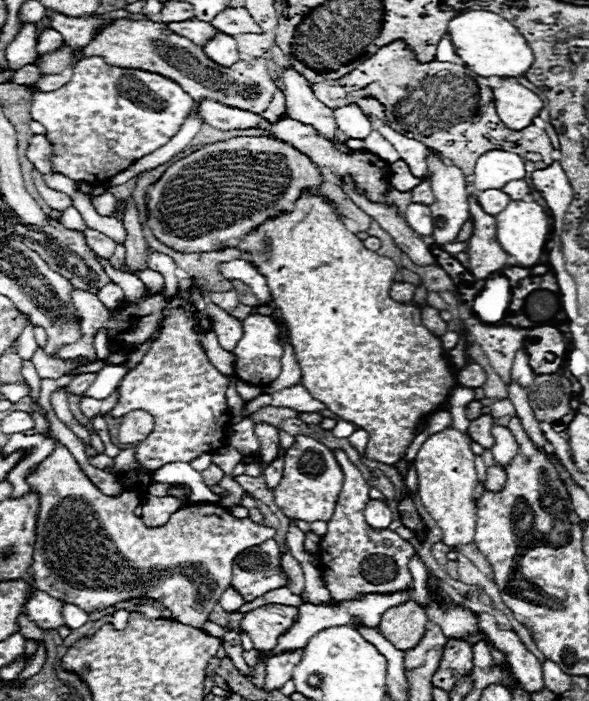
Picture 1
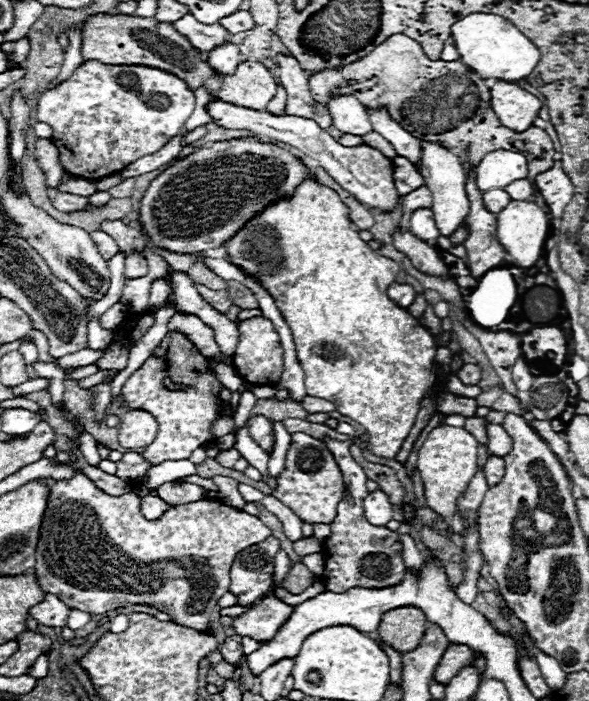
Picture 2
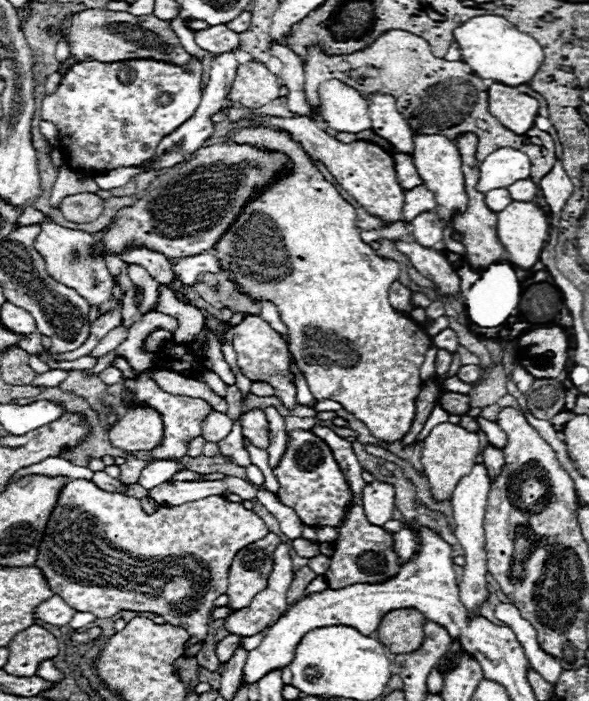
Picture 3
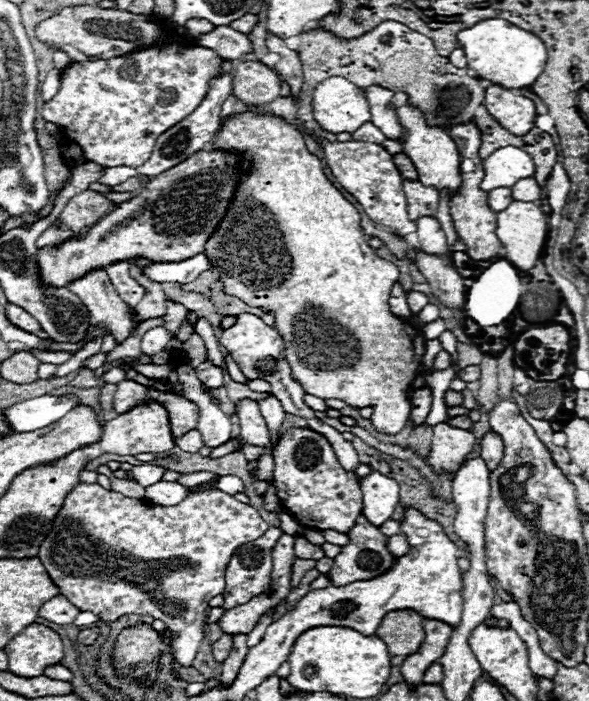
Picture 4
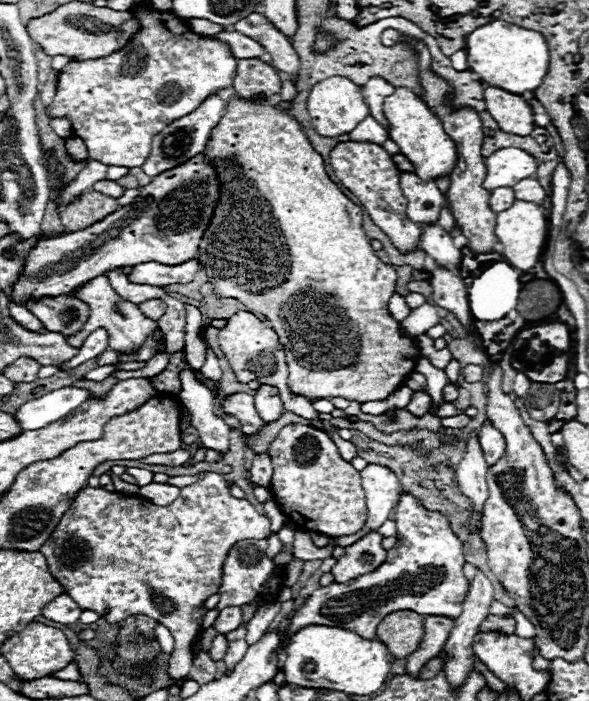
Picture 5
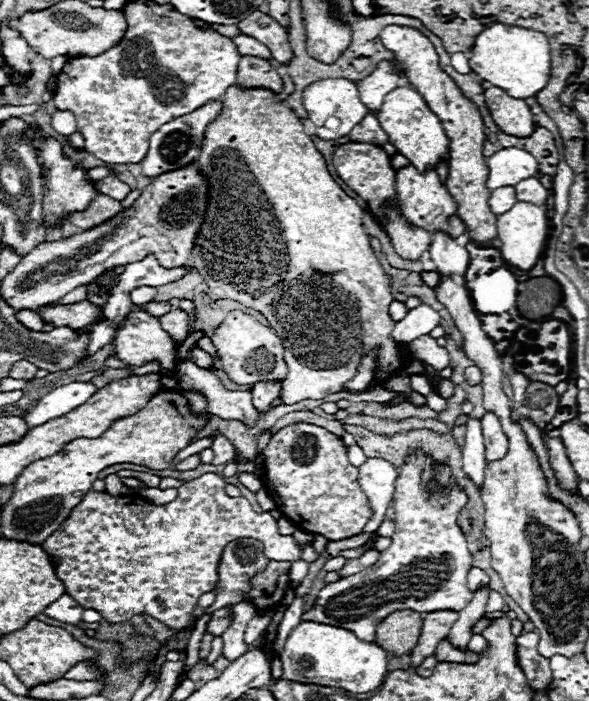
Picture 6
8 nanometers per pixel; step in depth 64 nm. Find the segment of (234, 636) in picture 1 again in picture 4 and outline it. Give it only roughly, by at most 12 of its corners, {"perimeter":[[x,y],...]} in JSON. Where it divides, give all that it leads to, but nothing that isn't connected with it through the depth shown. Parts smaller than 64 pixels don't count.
{"perimeter":[[220,636],[212,644],[216,662],[224,662],[232,648],[232,636]]}

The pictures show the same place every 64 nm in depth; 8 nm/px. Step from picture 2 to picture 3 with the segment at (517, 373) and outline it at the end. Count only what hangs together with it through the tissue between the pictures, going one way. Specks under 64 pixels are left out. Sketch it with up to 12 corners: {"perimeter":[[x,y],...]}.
{"perimeter":[[516,366],[512,380],[520,392],[528,392],[534,376],[522,366]]}

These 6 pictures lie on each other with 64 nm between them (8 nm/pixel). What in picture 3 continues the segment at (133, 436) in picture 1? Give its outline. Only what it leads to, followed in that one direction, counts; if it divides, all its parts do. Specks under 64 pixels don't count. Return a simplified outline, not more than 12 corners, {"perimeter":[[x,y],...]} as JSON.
{"perimeter":[[134,406],[110,426],[110,444],[150,452],[162,442],[158,410]]}

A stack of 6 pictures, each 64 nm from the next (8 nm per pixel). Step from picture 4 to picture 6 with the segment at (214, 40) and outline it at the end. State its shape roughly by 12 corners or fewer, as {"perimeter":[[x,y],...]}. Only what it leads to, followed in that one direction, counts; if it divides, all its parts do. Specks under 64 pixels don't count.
{"perimeter":[[246,34],[234,42],[242,56],[272,58],[272,52]]}

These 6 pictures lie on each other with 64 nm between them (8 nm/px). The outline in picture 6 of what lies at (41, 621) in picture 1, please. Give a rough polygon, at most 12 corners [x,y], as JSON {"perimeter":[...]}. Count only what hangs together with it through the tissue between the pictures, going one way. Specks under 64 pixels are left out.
{"perimeter":[[60,596],[44,614],[78,624],[84,608],[70,596]]}

